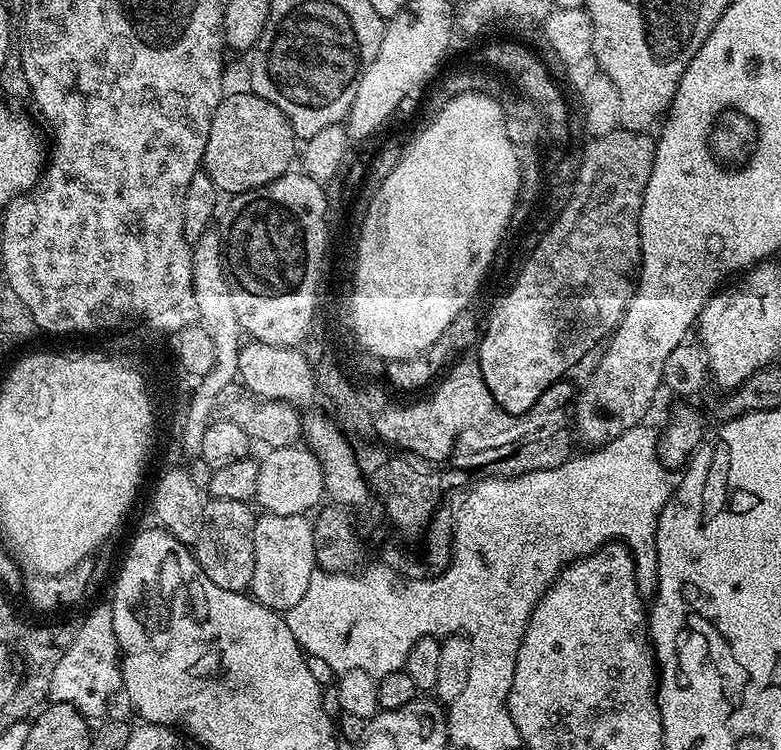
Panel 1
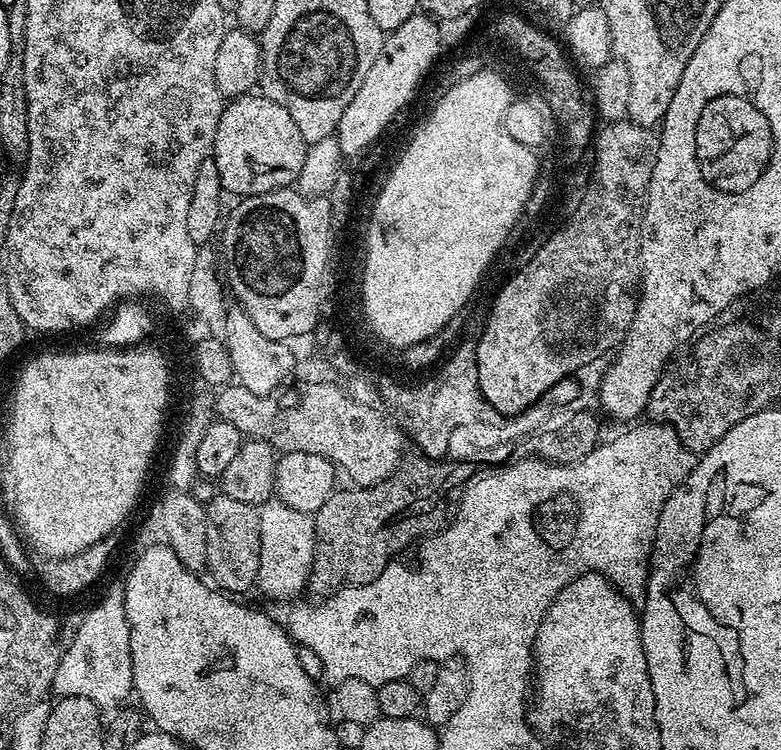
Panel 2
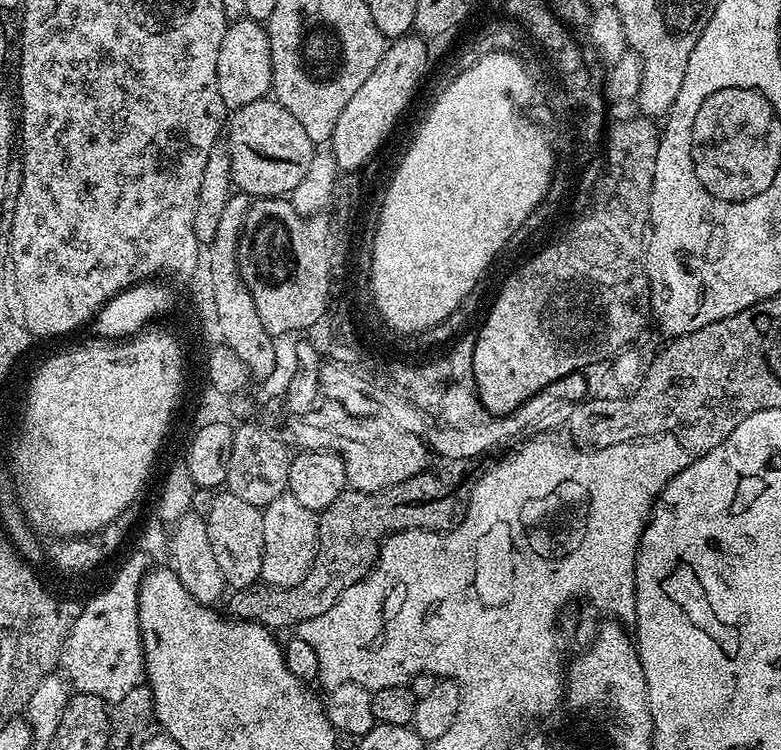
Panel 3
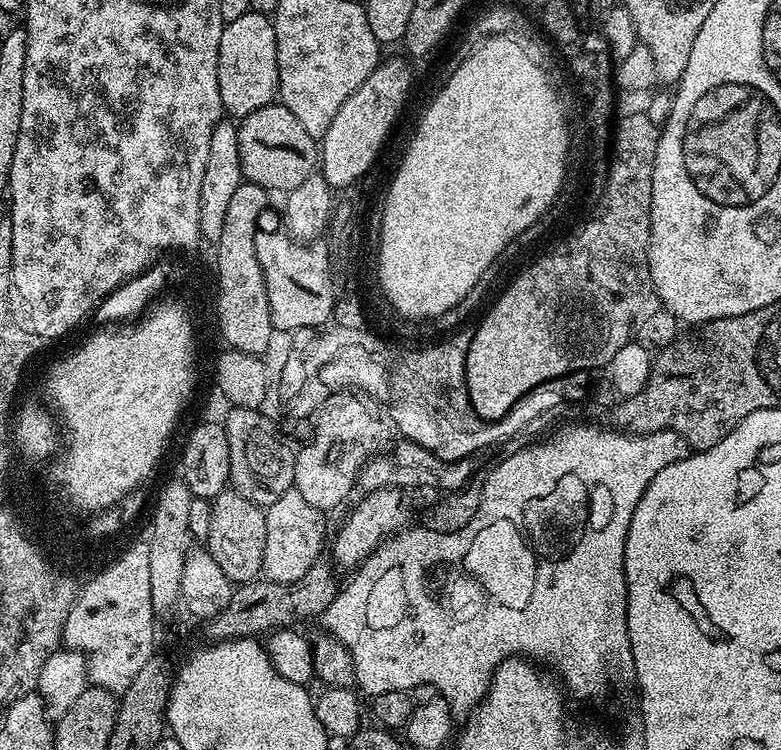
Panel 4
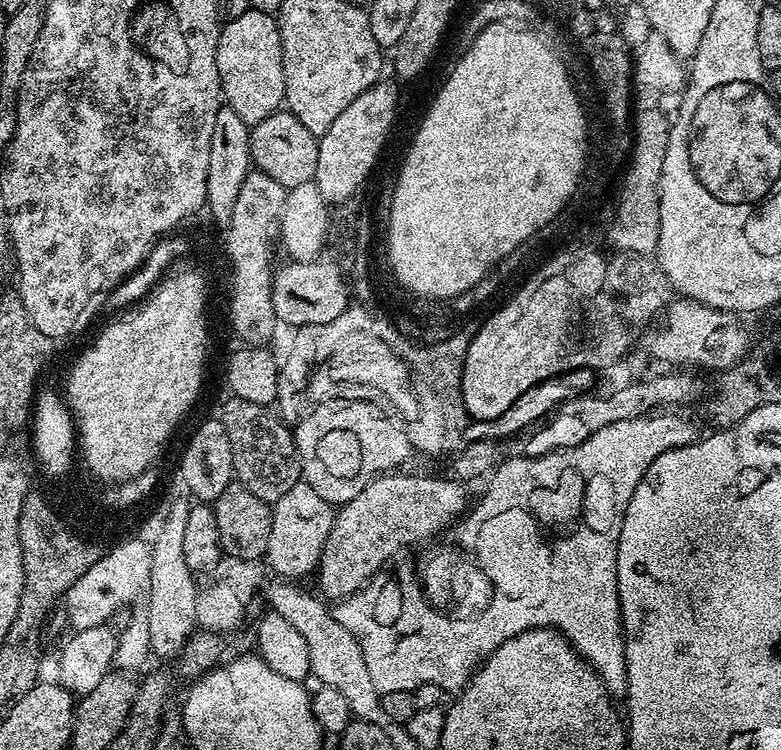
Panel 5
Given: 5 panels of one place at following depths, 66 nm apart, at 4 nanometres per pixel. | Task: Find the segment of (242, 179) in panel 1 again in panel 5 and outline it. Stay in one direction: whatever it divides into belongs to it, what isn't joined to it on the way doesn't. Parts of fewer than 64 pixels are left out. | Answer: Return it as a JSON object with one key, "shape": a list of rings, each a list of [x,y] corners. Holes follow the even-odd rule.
{"shape":[[[281,110],[270,114],[270,118],[251,125],[250,131],[250,154],[255,171],[270,174],[274,182],[282,182],[286,189],[313,183],[318,166],[318,137],[310,134],[292,112]]]}

